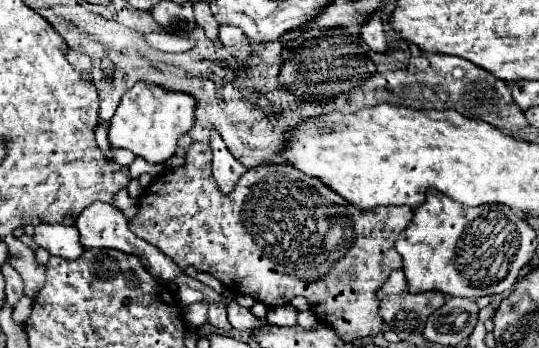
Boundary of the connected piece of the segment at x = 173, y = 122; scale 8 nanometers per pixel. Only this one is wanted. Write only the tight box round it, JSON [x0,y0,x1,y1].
[110,81,196,163]

